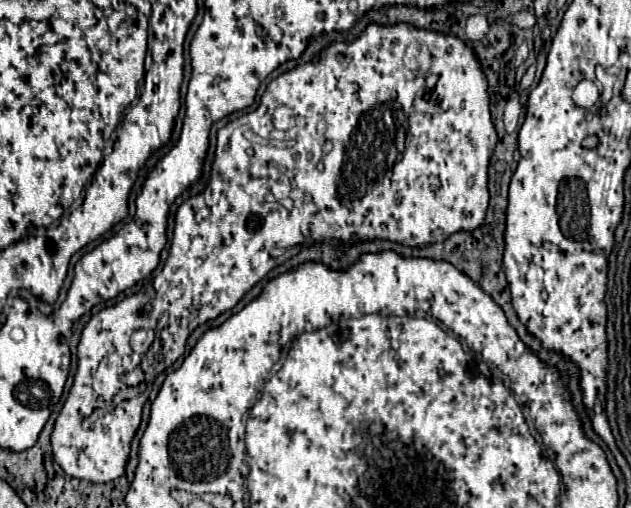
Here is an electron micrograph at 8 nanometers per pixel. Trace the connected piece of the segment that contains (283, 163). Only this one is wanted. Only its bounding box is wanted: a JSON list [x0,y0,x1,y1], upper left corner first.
[52,25,498,483]

